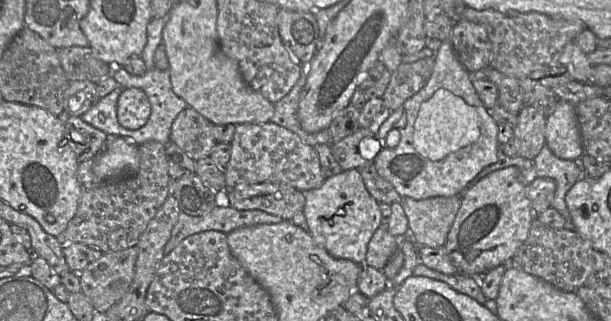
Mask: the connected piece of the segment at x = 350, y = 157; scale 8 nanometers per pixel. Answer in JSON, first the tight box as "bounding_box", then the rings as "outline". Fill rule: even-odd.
{"bounding_box":[331,127,381,171],"outline":[[[360,127],[352,135],[331,145],[333,156],[344,171],[360,169],[373,162],[370,159],[362,157],[359,150],[361,142],[369,138],[377,138],[381,142],[378,133],[374,134]]]}

